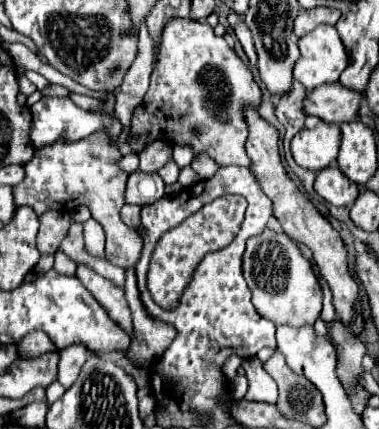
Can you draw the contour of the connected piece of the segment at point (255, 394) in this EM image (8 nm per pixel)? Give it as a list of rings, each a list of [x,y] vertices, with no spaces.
[[[256,357],[244,359],[242,363],[246,377],[250,378],[250,388],[244,399],[275,404],[278,398],[277,385]]]

